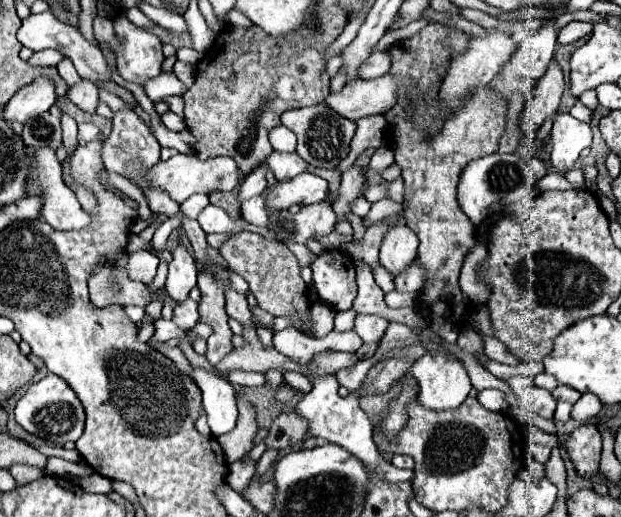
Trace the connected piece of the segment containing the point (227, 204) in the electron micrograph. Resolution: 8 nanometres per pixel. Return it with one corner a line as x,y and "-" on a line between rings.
233,190
233,192
215,192
209,198
211,198
213,206
223,208
229,216
233,216
233,218
241,216
239,214
239,206
237,206
237,190

